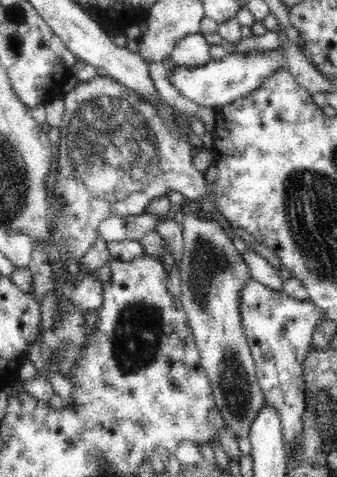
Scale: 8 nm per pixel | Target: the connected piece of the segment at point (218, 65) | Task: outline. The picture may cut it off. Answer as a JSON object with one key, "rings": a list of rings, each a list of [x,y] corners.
{"rings":[[[280,45],[274,50],[264,52],[256,50],[244,54],[228,53],[219,60],[210,59],[198,68],[176,65],[167,75],[172,86],[190,101],[200,106],[219,108],[228,105],[229,102],[246,98],[254,90],[262,88],[262,84],[266,84],[266,78],[270,78],[272,73],[277,73],[278,69],[284,69],[286,66],[285,50]]]}

